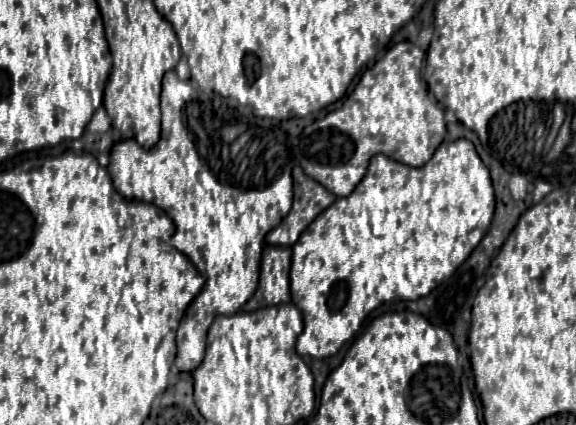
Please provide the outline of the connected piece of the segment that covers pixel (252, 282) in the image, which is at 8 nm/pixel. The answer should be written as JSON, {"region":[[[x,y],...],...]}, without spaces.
{"region":[[[166,71],[162,77],[162,133],[152,149],[142,149],[134,139],[120,139],[110,149],[108,173],[116,191],[126,199],[154,203],[164,209],[176,225],[172,245],[190,257],[190,261],[206,278],[202,291],[188,305],[178,327],[176,367],[194,371],[204,357],[206,331],[216,315],[236,313],[258,287],[260,255],[264,237],[292,205],[292,165],[288,151],[272,119],[238,113],[218,95],[206,95],[190,81],[182,81],[176,71]]]}

